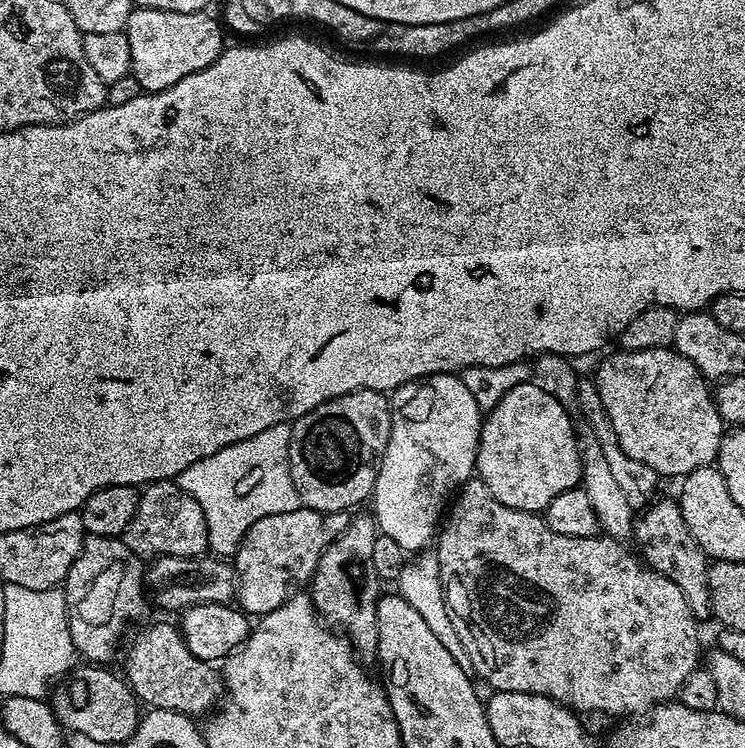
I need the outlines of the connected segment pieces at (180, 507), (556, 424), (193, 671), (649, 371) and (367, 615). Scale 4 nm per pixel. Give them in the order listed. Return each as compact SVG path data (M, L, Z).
M175 479L153 480L140 492L138 510L134 510L134 518L130 518L130 526L126 526L122 539L128 549L141 558L201 557L209 551L206 514L202 514L202 506L198 506L190 494L177 486Z
M535 383L514 386L498 406L487 409L480 425L476 472L498 502L540 514L558 494L580 484L580 441L566 405Z
M175 623L152 624L129 642L123 675L141 705L184 712L196 718L199 712L211 713L222 696L221 673L212 668L215 667L209 661L199 660L190 654L184 636Z
M651 348L637 352L616 350L600 364L594 375L594 383L602 398L602 406L616 435L616 441L638 462L646 462L661 477L677 476L683 478L688 473L707 468L716 460L720 449L720 439L726 431L726 422L716 409L716 401L705 377L701 376L694 362L682 358L675 348Z
M353 515L346 530L326 546L310 581L310 595L316 611L329 625L348 637L357 657L364 662L377 659L376 602L382 595L381 589L372 588L372 580L377 579L374 570L374 538L377 534L376 522L371 515Z

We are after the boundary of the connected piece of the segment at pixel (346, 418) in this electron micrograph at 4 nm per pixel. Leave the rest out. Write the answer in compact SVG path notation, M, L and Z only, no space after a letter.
M363 388L350 394L342 394L330 402L322 402L322 406L310 410L302 418L291 421L291 425L292 437L290 438L290 458L288 459L290 462L290 478L294 478L294 490L298 490L300 503L303 507L312 508L315 512L348 512L352 510L355 504L360 504L363 500L365 503L371 497L372 488L376 485L376 469L380 459L384 457L384 451L390 438L390 426L392 425L392 405L385 393Z

